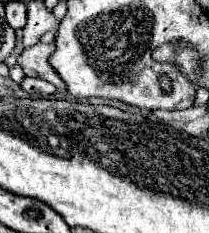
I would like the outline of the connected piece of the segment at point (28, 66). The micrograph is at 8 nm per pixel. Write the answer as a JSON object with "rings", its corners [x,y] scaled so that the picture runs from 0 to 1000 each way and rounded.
{"rings":[[[172,185],[172,193],[115,210],[115,219],[86,236],[77,279],[105,288],[105,305],[115,305],[124,330],[191,330],[191,339],[268,365],[278,391],[306,391],[297,339],[258,313],[258,296],[249,296],[239,270],[230,270],[230,245],[239,245],[249,219],[258,219],[258,185],[239,185],[239,193],[220,193],[220,185]]]}

